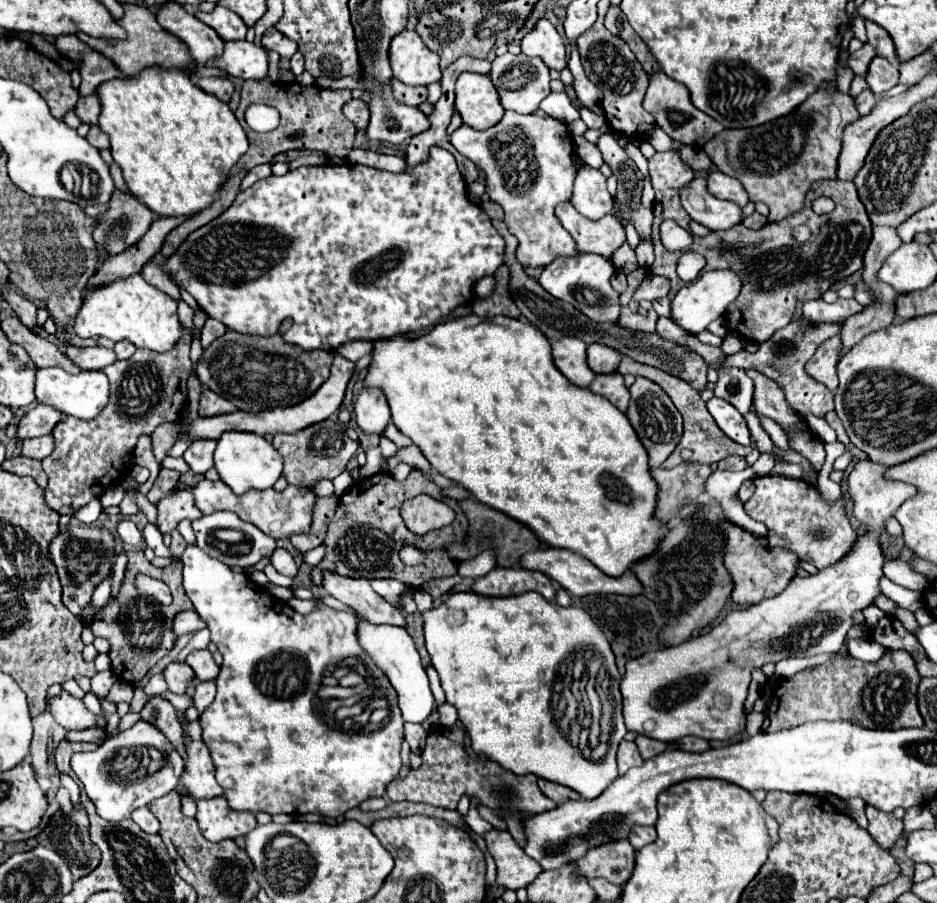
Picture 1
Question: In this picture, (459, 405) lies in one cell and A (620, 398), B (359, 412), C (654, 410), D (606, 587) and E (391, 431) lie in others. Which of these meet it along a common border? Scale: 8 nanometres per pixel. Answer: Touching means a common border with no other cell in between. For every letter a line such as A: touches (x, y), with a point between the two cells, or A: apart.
A: touches (606, 399)
B: touches (385, 399)
C: touches (639, 439)
D: touches (589, 561)
E: touches (401, 432)

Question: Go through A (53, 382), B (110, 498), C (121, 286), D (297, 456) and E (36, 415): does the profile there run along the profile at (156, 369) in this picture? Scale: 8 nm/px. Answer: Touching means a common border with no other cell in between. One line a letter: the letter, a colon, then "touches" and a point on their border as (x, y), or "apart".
A: touches (101, 410)
B: touches (108, 487)
C: touches (163, 351)
D: apart
E: touches (56, 423)

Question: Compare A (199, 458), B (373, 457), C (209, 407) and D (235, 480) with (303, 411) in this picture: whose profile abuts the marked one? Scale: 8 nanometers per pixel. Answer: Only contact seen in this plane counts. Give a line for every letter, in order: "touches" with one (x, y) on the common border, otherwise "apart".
A: touches (205, 438)
B: apart
C: touches (218, 415)
D: touches (240, 431)

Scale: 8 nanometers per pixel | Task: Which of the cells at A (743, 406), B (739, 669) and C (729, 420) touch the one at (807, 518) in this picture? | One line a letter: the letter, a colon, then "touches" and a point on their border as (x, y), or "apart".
A: apart
B: touches (840, 557)
C: apart

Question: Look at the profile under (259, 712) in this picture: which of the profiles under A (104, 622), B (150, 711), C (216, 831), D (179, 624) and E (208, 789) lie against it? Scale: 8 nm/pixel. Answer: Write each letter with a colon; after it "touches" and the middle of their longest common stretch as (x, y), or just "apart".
A: touches (183, 586)
B: apart
C: touches (236, 809)
D: touches (200, 617)
E: touches (214, 765)

